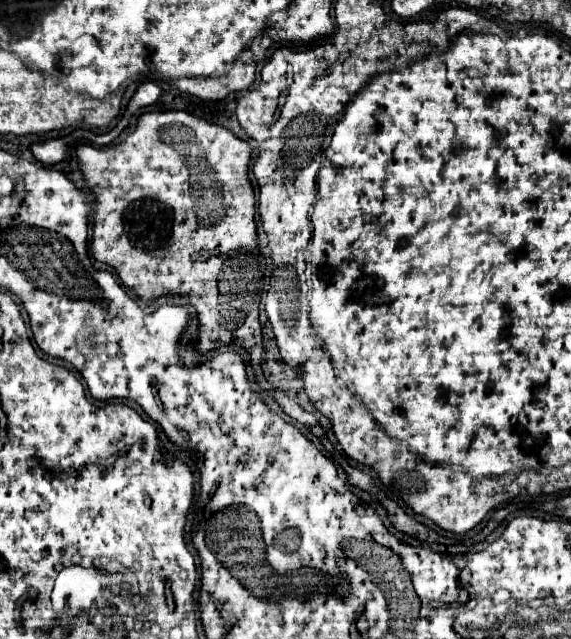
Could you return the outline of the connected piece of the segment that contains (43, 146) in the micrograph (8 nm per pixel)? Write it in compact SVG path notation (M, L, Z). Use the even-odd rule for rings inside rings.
M45 139L45 141L37 141L37 143L31 143L29 145L31 153L35 155L37 161L41 161L43 165L55 165L59 163L65 153L67 153L67 147L63 143L63 139Z

